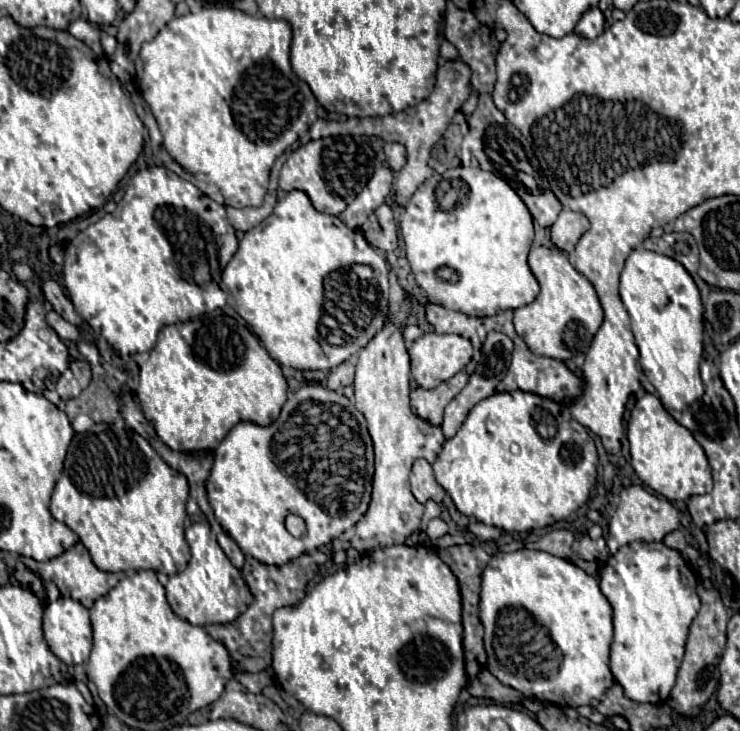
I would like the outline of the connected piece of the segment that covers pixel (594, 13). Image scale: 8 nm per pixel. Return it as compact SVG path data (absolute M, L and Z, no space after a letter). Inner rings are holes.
M592 8L588 10L588 14L584 14L584 18L580 18L580 22L576 24L574 32L582 38L596 38L604 32L604 16L600 12L600 8Z

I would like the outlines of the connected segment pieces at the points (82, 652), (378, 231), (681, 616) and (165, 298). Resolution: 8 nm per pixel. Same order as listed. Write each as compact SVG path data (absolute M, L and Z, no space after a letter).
M72 598L49 603L44 610L44 638L64 664L82 664L92 648L88 610Z
M382 204L362 226L364 238L370 246L380 248L384 252L392 252L398 242L396 234L396 222L392 218L392 208L388 204Z
M632 542L610 556L600 572L600 590L614 610L614 642L610 649L610 670L614 682L624 688L628 700L646 704L664 704L676 682L676 672L684 656L688 628L700 609L696 594L699 578L688 568L680 552L664 546L662 542Z
M151 166L136 173L118 208L112 214L102 216L96 224L80 232L64 252L64 286L76 308L76 312L92 326L92 330L106 338L106 342L120 354L140 354L152 350L156 334L162 326L184 322L202 316L226 305L227 294L218 284L212 282L208 288L200 288L195 282L184 280L173 261L173 248L161 228L156 224L154 210L168 202L180 202L184 209L196 214L198 219L210 226L218 244L218 262L224 269L238 248L236 230L226 218L224 206L202 194L191 182L180 178L163 166Z

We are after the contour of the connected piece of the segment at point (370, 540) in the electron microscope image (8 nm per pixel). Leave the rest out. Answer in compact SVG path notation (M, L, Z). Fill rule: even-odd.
M404 300L392 322L386 324L380 334L376 334L376 338L372 338L372 342L368 342L368 346L360 350L360 358L356 364L356 408L366 418L376 454L372 500L364 518L358 520L356 532L350 540L352 548L356 548L358 552L372 552L376 548L402 544L410 534L418 532L420 518L424 514L424 504L420 504L410 492L408 474L416 458L426 458L432 464L446 440L440 426L424 422L410 410L410 358L398 328L398 324L408 316L408 312L410 304L408 300Z

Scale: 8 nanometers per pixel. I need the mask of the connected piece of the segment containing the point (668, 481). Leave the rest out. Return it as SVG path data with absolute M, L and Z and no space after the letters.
M646 394L636 402L628 422L628 440L630 464L636 470L638 478L670 502L686 500L698 494L708 494L712 490L712 474L702 446L692 438L690 430L680 426L664 410L658 396Z

